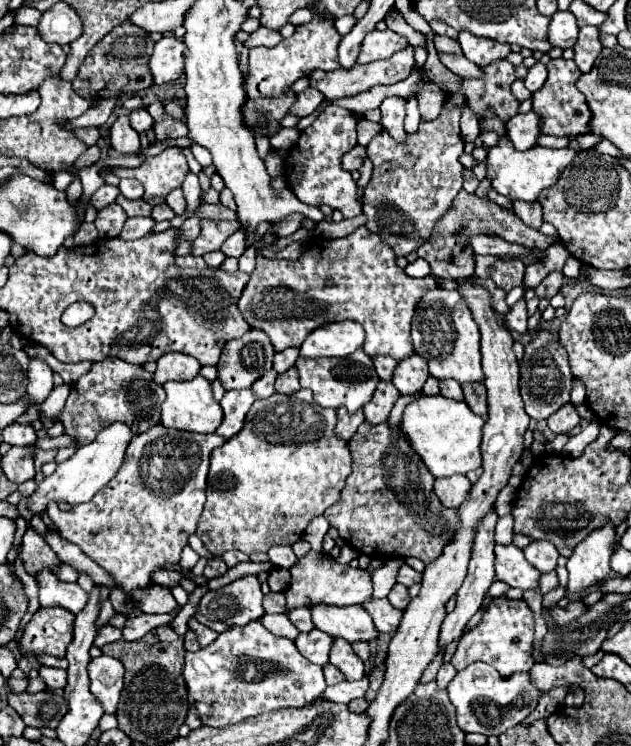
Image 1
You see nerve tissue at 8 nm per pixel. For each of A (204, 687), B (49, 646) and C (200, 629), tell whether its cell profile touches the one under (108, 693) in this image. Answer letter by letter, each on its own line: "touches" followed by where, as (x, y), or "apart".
A: apart
B: apart
C: apart

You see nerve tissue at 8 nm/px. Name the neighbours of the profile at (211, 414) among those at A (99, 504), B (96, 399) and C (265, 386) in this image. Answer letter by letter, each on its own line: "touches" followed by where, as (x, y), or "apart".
A: touches (185, 430)
B: touches (162, 402)
C: apart

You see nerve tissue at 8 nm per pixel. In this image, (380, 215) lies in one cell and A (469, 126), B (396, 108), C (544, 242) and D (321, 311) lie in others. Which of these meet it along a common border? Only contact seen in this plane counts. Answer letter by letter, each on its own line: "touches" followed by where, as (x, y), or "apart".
A: touches (459, 125)
B: touches (393, 137)
C: touches (438, 219)
D: touches (381, 239)

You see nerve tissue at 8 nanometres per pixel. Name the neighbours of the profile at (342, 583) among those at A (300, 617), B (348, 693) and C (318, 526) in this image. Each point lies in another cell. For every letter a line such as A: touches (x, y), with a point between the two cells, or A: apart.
A: touches (297, 607)
B: apart
C: touches (317, 551)

